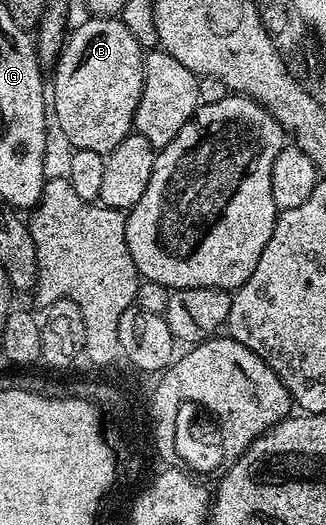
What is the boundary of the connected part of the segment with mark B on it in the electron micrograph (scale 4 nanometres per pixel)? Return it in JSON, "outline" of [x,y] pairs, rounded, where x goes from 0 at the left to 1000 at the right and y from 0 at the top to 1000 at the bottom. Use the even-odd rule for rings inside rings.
{"outline":[[[291,30],[264,34],[239,55],[218,59],[178,105],[166,131],[166,168],[160,160],[160,229],[178,234],[196,265],[218,284],[282,286],[328,291],[356,286],[368,270],[399,257],[411,240],[417,202],[429,202],[429,179],[442,171],[442,93],[405,72],[393,50],[371,34]]]}

